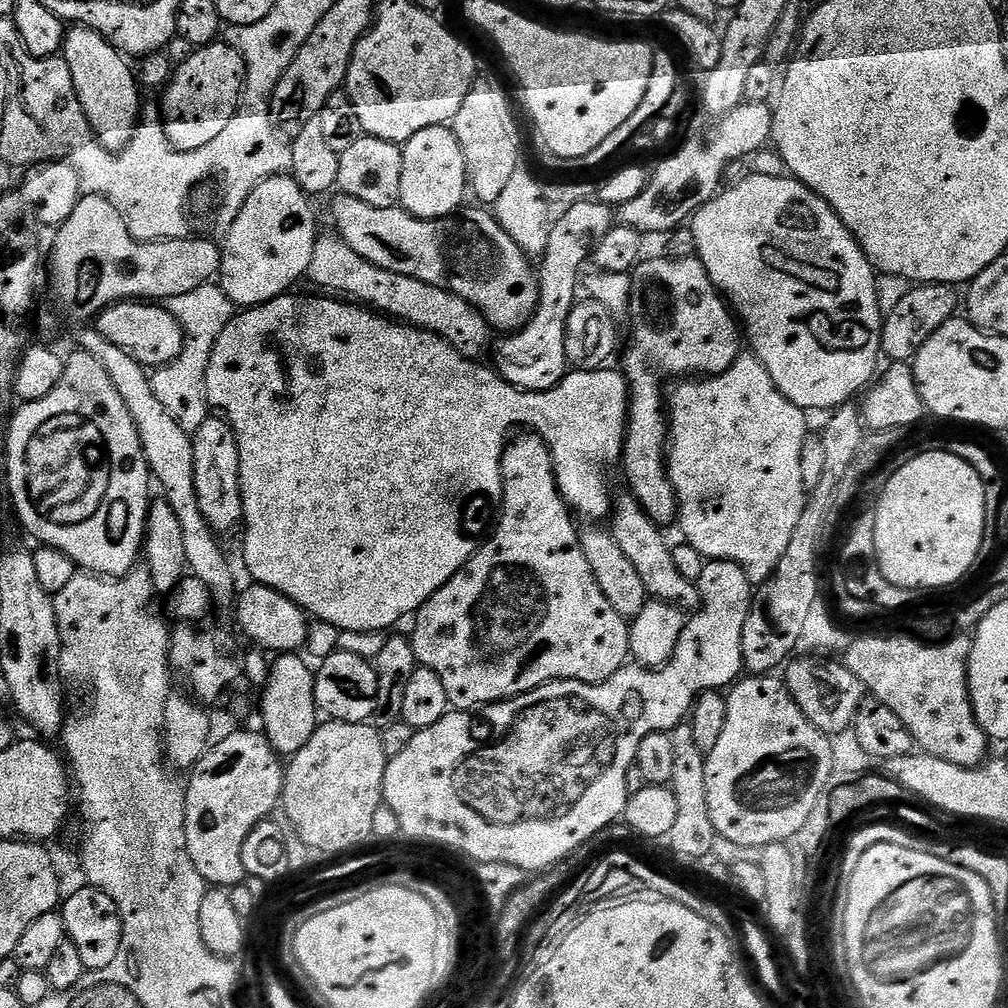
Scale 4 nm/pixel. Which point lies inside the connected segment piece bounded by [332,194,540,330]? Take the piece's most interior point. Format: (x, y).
(470, 254)

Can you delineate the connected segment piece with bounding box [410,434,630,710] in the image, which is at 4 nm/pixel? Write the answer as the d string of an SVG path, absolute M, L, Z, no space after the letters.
M528 435L532 436L520 436L513 444L511 441L500 460L504 502L494 531L454 578L414 614L416 625L410 639L417 665L438 674L448 703L456 710L475 710L499 700L513 700L553 680L601 684L630 660L629 621L606 602L606 594L602 594L586 554L582 554L577 521L556 485L552 451L543 435Z

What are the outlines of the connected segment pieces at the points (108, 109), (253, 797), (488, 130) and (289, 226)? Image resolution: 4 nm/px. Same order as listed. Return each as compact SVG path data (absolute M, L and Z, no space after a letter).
M72 26L67 29L62 59L66 62L66 66L70 66L70 78L74 78L74 90L78 94L78 102L82 106L94 134L100 139L100 144L106 146L106 150L120 152L136 133L136 126L142 119L142 113L140 113L140 92L142 93L142 88L138 83L138 76L134 68L128 65L131 63L126 59L123 52L118 51L110 42L106 42L106 38L102 38L102 34L79 26Z
M232 732L229 736L224 736L220 741L217 739L215 743L209 747L208 753L198 761L195 766L190 769L192 776L186 783L186 791L184 793L184 829L186 830L186 850L190 854L190 862L194 862L194 870L198 870L198 874L202 874L205 885L215 886L225 890L231 890L237 884L245 883L246 873L244 871L244 863L242 862L242 846L246 842L246 838L250 834L250 830L254 830L254 826L258 826L258 822L269 819L273 815L272 812L277 811L278 805L281 803L284 794L284 773L285 765L282 763L282 757L279 752L273 748L272 743L267 736L256 732Z
M477 79L462 102L462 110L453 118L450 125L462 146L466 158L468 183L471 195L476 195L481 205L495 206L508 185L520 162L520 128L516 125L516 116L512 113L512 104L500 84L492 80Z
M292 175L271 176L266 178L266 182L256 185L250 198L246 198L246 206L242 206L238 218L234 218L234 222L227 225L228 237L222 240L220 253L218 287L237 309L257 308L259 304L291 293L295 289L292 287L300 279L307 277L318 237L316 216L312 213L311 203L313 204L313 201L308 193L302 191Z

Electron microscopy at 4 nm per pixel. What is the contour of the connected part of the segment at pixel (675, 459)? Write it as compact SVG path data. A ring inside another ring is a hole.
M741 354L734 366L730 366L730 370L726 370L721 376L709 376L707 378L697 379L695 382L680 382L676 389L671 389L670 395L666 400L666 412L670 417L670 447L666 452L666 459L668 462L668 477L672 483L672 489L676 491L676 502L678 505L678 525L684 531L683 539L690 546L694 546L694 550L698 550L698 554L702 554L708 560L729 560L734 562L738 566L742 566L746 570L746 574L752 579L753 585L759 586L764 583L765 580L771 576L772 571L778 566L778 562L782 558L782 554L786 554L786 546L790 546L790 538L794 535L794 526L798 526L798 518L802 518L802 510L804 509L804 501L806 499L806 493L804 490L804 483L802 482L802 448L807 442L810 429L808 429L808 420L806 417L805 409L800 408L794 402L790 402L786 398L786 394L782 394L782 390L778 390L778 386L774 382L774 378L770 378L770 370L766 370L764 363L760 361L755 354Z

